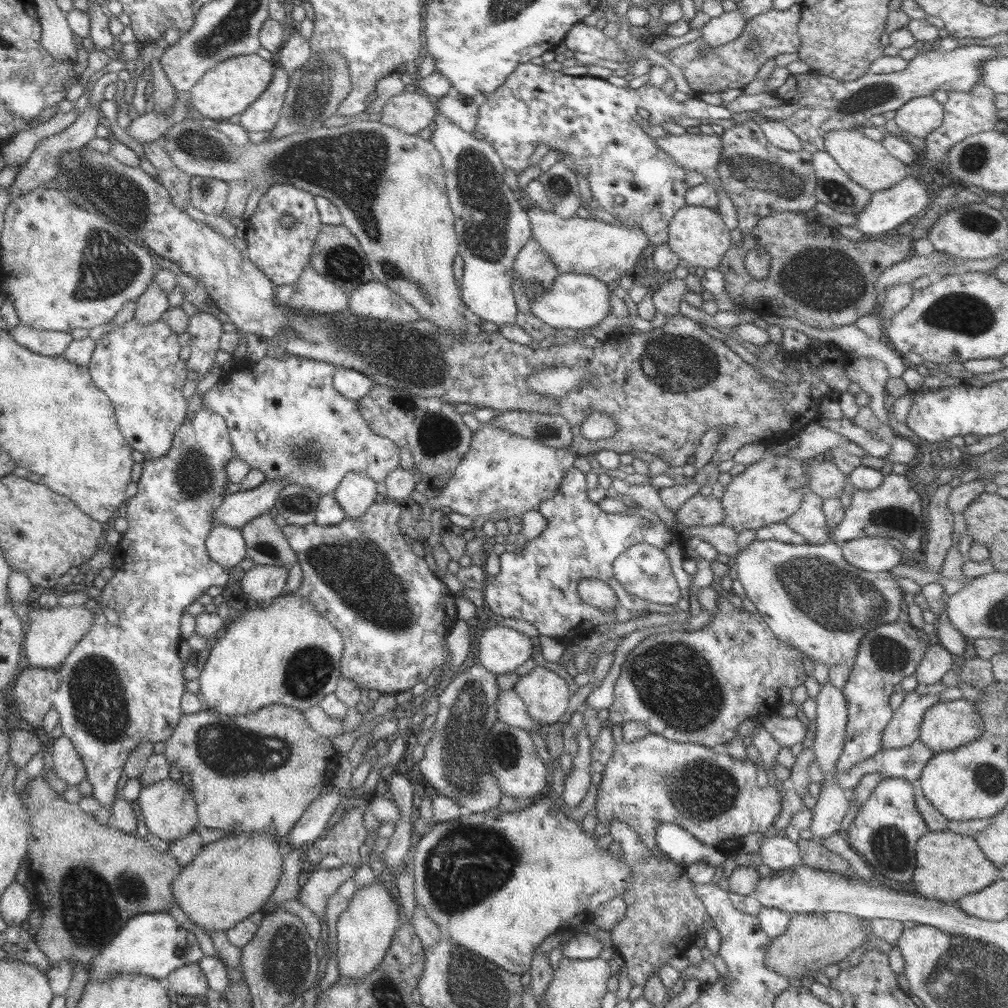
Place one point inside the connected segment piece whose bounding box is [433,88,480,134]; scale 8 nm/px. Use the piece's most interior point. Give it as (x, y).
(462, 111)

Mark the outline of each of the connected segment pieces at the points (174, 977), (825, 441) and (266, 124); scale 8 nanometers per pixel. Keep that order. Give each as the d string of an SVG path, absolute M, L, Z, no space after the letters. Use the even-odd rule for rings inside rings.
M198 962L185 964L167 974L163 986L173 992L182 1001L189 1001L195 996L204 995L208 990L205 978L200 974Z
M815 422L805 425L796 435L799 443L785 453L788 460L809 459L829 451L831 448L837 448L837 446L841 446L845 452L849 452L849 454L860 459L867 455L863 449L853 442L849 442L839 434L835 434L835 432L831 432L831 430Z
M273 60L270 84L250 106L239 113L238 125L247 132L269 132L277 120L288 86L288 75Z

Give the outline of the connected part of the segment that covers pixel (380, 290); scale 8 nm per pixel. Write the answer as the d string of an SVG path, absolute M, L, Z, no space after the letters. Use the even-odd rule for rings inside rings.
M367 281L348 296L348 311L369 319L399 324L419 319L419 315L397 293L379 281Z

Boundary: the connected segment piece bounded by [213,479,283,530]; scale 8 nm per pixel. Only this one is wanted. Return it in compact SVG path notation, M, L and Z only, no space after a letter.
M271 479L263 481L257 488L226 494L214 511L213 526L227 526L239 530L249 520L267 514L274 507L282 488L279 479Z

